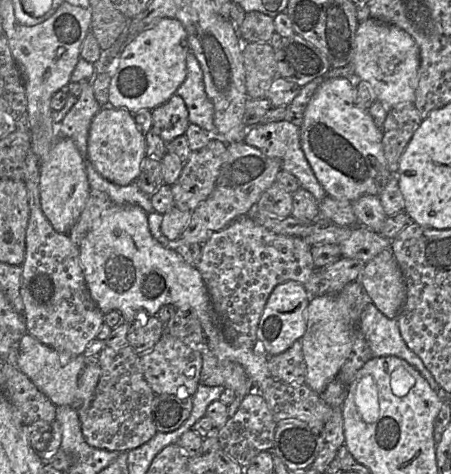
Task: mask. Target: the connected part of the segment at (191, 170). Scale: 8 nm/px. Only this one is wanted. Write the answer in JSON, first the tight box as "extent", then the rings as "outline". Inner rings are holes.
{"extent":[171,136,227,211],"outline":[[[212,136],[207,145],[191,152],[179,178],[171,185],[174,206],[193,211],[206,200],[220,174],[226,151],[227,144]]]}

